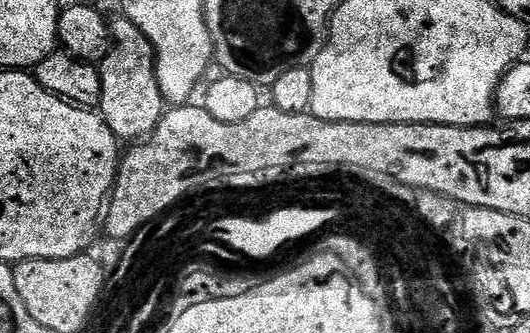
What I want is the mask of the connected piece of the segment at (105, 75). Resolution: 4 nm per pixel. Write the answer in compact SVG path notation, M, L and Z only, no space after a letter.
M118 17L115 23L113 20L109 24L109 28L112 42L100 64L100 114L119 141L141 141L154 132L168 110L167 101L158 87L158 75L154 72L154 50L148 37L144 37L130 19Z

